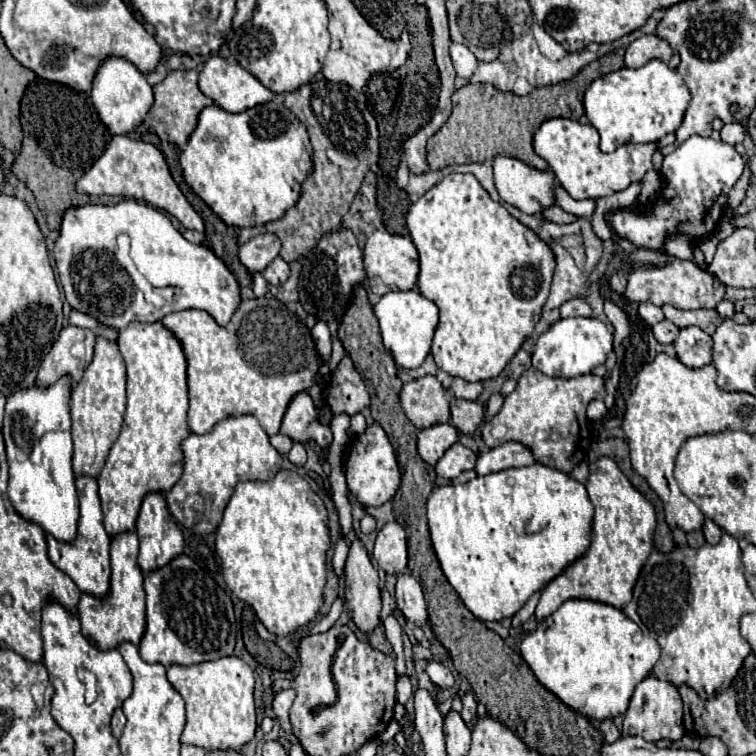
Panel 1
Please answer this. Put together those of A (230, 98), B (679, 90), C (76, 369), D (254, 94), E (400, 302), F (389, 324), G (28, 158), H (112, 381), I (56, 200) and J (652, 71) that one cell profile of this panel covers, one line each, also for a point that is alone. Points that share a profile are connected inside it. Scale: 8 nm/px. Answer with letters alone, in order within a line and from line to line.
A D
B J
C
E F
G I
H

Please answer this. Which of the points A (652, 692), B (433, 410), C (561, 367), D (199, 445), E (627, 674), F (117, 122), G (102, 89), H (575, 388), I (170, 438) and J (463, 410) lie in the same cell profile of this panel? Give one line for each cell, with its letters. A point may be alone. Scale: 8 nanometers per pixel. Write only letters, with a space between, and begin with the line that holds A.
A
B
C
D
E
F G
H
I
J

